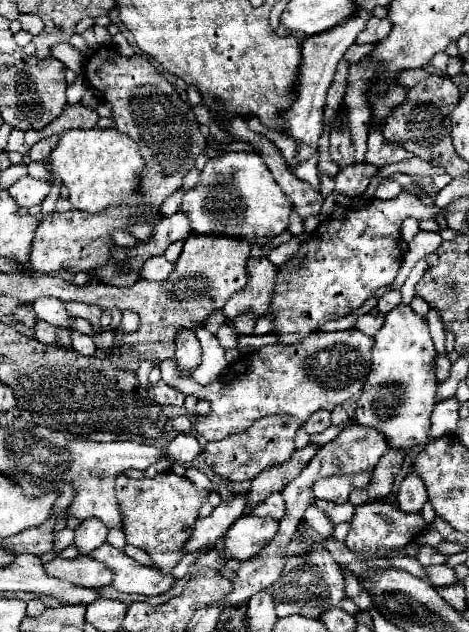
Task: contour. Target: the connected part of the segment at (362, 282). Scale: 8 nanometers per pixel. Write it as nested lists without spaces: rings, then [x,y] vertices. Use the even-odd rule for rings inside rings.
[[[400,192],[392,200],[370,200],[360,210],[348,210],[344,220],[328,218],[312,238],[300,244],[300,252],[278,268],[276,294],[272,298],[274,326],[280,344],[298,344],[320,324],[358,310],[380,286],[392,284],[400,262],[400,224],[406,218],[430,220],[442,216],[442,208],[424,206],[416,196]]]

